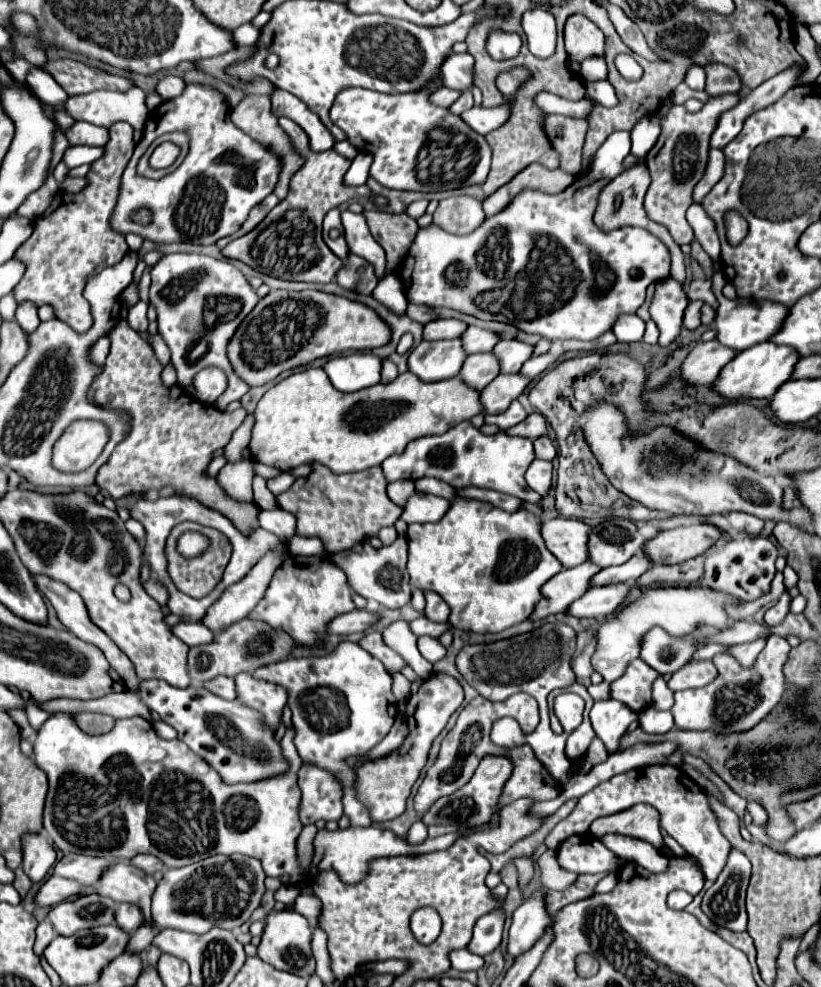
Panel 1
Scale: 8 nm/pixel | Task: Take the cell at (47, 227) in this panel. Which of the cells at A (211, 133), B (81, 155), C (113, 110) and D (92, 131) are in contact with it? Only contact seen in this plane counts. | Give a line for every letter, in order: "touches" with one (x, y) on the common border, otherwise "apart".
A: touches (116, 198)
B: touches (97, 158)
C: touches (126, 121)
D: touches (108, 138)

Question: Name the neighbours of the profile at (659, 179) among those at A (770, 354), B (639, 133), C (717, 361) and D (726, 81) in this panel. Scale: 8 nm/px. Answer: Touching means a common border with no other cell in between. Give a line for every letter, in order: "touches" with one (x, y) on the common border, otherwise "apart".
A: apart
B: touches (661, 128)
C: apart
D: touches (725, 93)

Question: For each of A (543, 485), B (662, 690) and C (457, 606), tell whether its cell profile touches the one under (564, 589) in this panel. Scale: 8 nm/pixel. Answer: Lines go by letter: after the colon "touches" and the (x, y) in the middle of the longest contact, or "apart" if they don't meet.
A: apart
B: apart
C: touches (540, 592)

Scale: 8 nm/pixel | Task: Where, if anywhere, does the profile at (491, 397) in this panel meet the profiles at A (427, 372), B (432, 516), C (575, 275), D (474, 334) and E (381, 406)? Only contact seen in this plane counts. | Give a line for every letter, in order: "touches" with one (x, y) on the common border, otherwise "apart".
A: apart
B: apart
C: apart
D: apart
E: touches (480, 403)

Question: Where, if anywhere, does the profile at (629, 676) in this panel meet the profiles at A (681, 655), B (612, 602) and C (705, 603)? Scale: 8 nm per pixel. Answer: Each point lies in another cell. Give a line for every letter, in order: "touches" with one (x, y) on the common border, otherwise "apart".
A: touches (650, 666)
B: apart
C: touches (625, 669)

